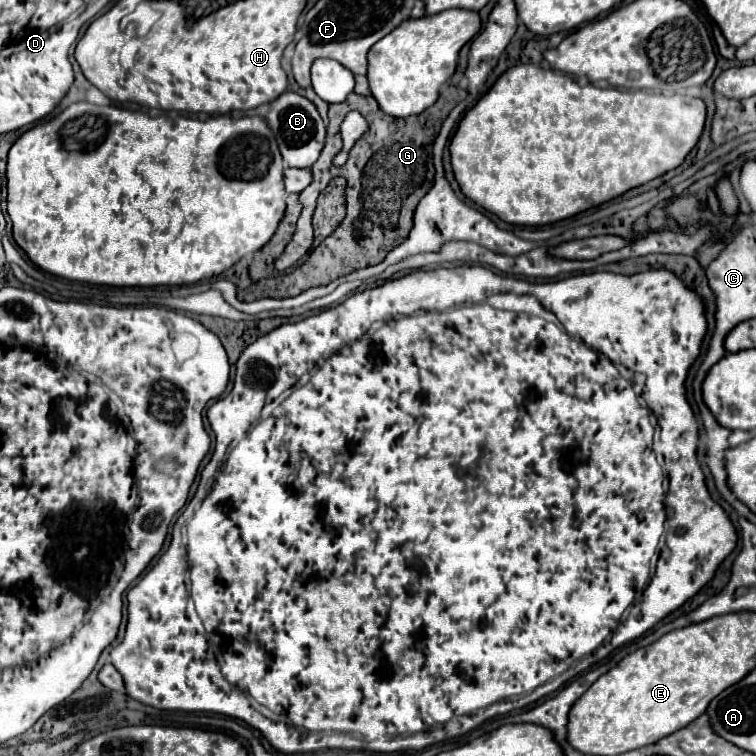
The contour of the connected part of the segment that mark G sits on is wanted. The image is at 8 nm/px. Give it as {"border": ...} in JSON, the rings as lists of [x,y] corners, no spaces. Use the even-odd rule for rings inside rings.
{"border":[[[446,84],[434,106],[430,106],[428,110],[424,110],[418,116],[410,116],[404,120],[384,114],[372,96],[358,96],[354,92],[344,102],[330,104],[330,110],[328,110],[330,124],[328,124],[326,144],[320,152],[320,158],[312,166],[312,176],[314,176],[312,184],[300,192],[300,202],[304,208],[298,218],[292,242],[310,238],[310,232],[312,232],[310,220],[314,214],[316,198],[334,176],[344,176],[348,180],[346,218],[340,222],[340,226],[326,240],[322,240],[322,244],[316,250],[312,250],[310,260],[306,264],[302,264],[300,268],[296,268],[294,272],[290,272],[286,276],[274,276],[274,278],[264,278],[260,282],[254,282],[250,288],[238,292],[238,298],[254,300],[254,298],[264,298],[264,296],[274,296],[274,298],[296,296],[312,286],[330,284],[332,280],[346,276],[354,270],[382,262],[392,248],[396,248],[398,244],[402,244],[408,238],[408,234],[414,226],[414,222],[412,222],[414,210],[416,210],[420,198],[434,184],[434,154],[432,154],[434,140],[442,128],[442,122],[448,118],[450,110],[460,100],[464,100],[466,94],[468,92],[464,88]],[[350,110],[358,110],[366,118],[368,132],[364,136],[360,136],[356,140],[356,144],[352,146],[346,166],[334,168],[332,158],[342,148],[340,124]]]}

